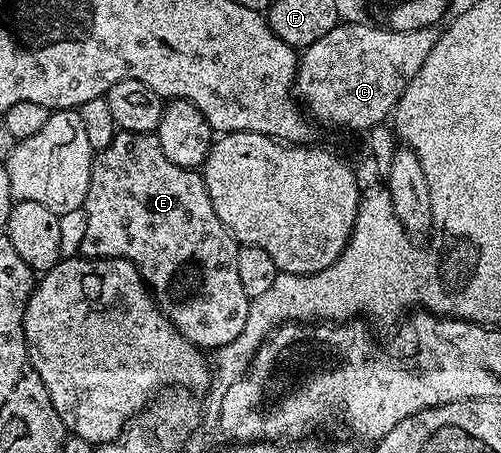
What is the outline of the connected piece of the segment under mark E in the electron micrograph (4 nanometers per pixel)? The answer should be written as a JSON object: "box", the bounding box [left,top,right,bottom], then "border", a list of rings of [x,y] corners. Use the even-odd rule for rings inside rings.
{"box":[79,132,251,351],"border":[[[116,132],[114,139],[109,143],[109,147],[98,150],[94,154],[91,162],[91,178],[89,179],[89,191],[82,208],[85,215],[85,239],[81,239],[79,253],[84,257],[92,259],[97,257],[120,257],[137,267],[137,271],[148,286],[153,290],[155,303],[159,310],[175,325],[176,331],[185,335],[189,343],[198,345],[204,351],[222,351],[226,345],[233,343],[237,335],[241,335],[241,327],[245,327],[245,319],[249,315],[251,301],[245,295],[245,287],[241,287],[241,279],[237,279],[237,251],[239,242],[235,236],[217,219],[217,211],[213,211],[213,203],[209,199],[209,191],[203,182],[202,172],[185,167],[177,167],[166,157],[165,151],[161,151],[161,143],[155,133],[125,133]]]}

